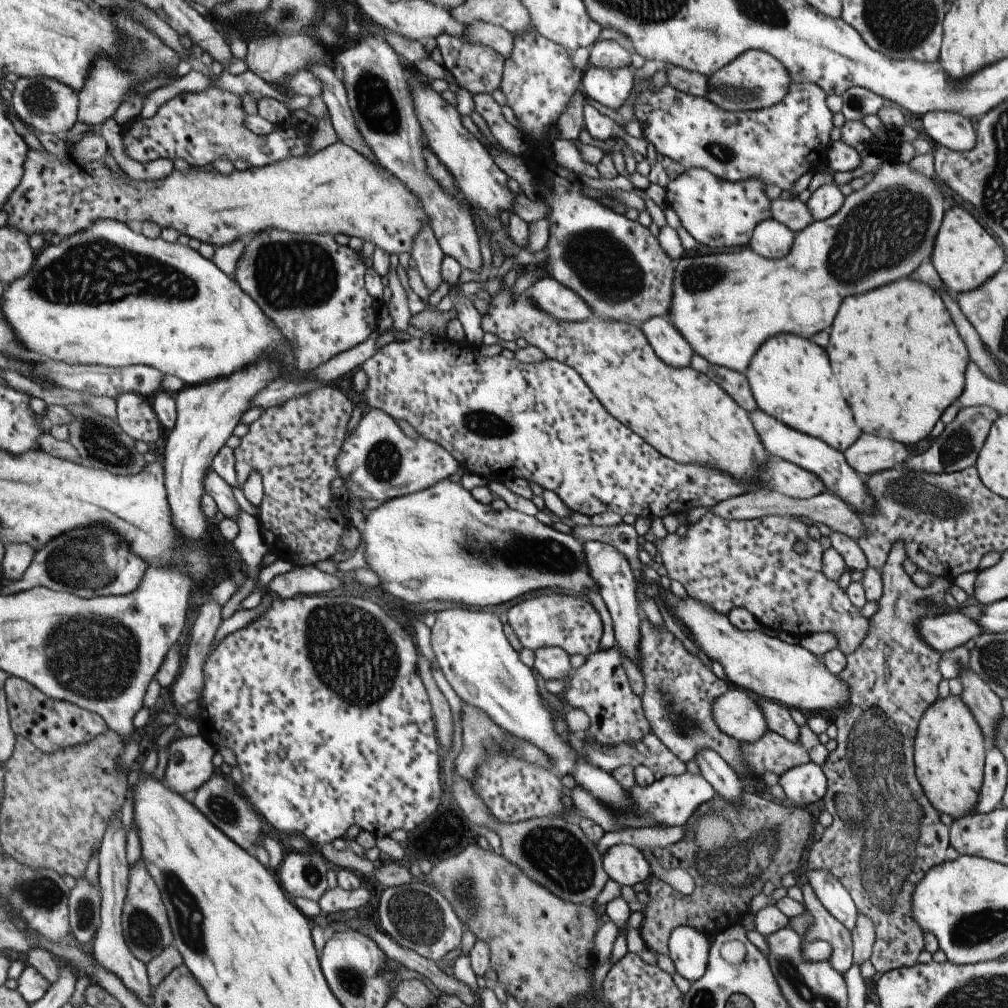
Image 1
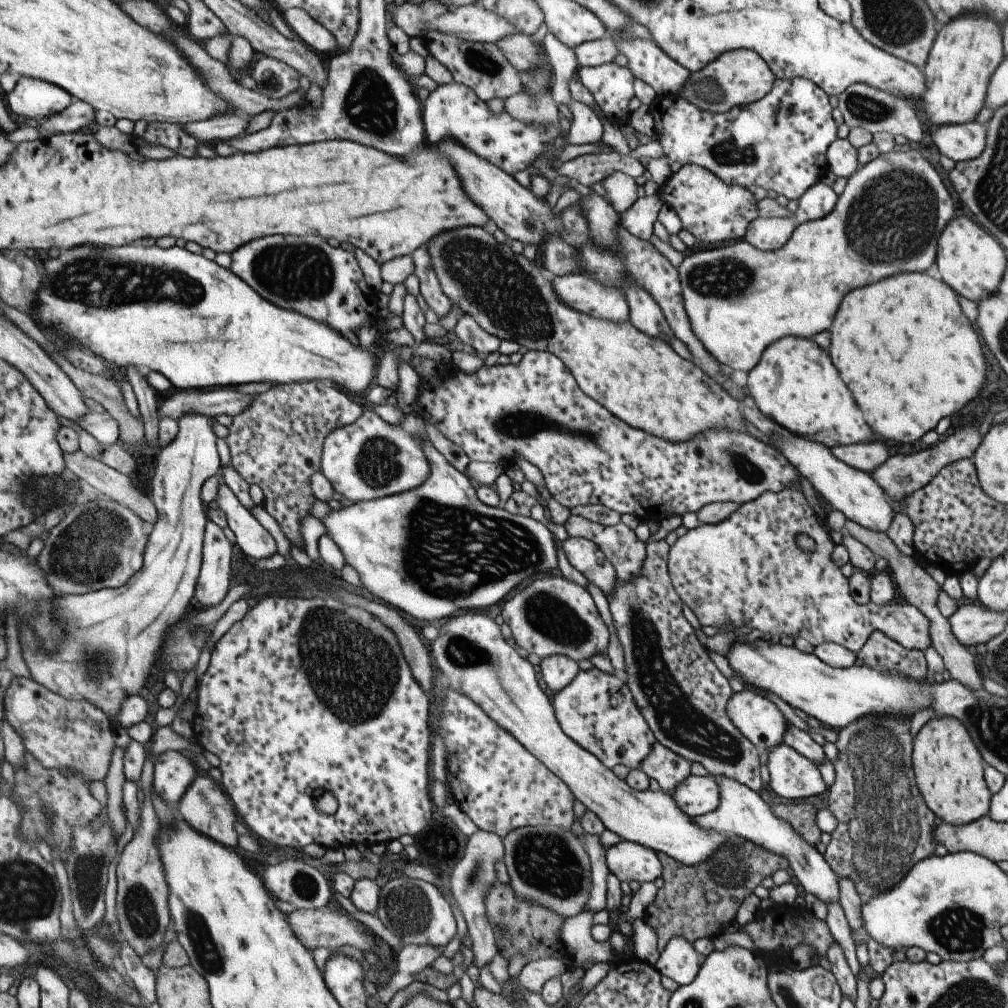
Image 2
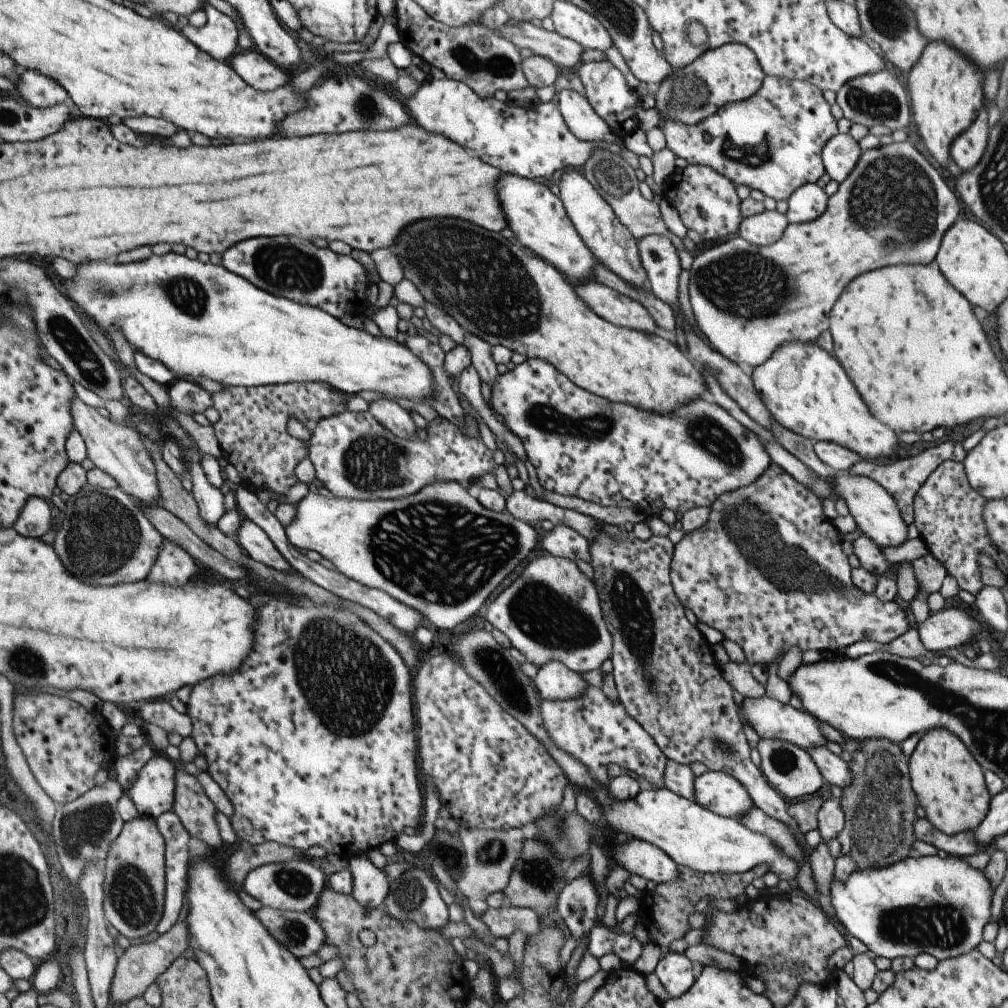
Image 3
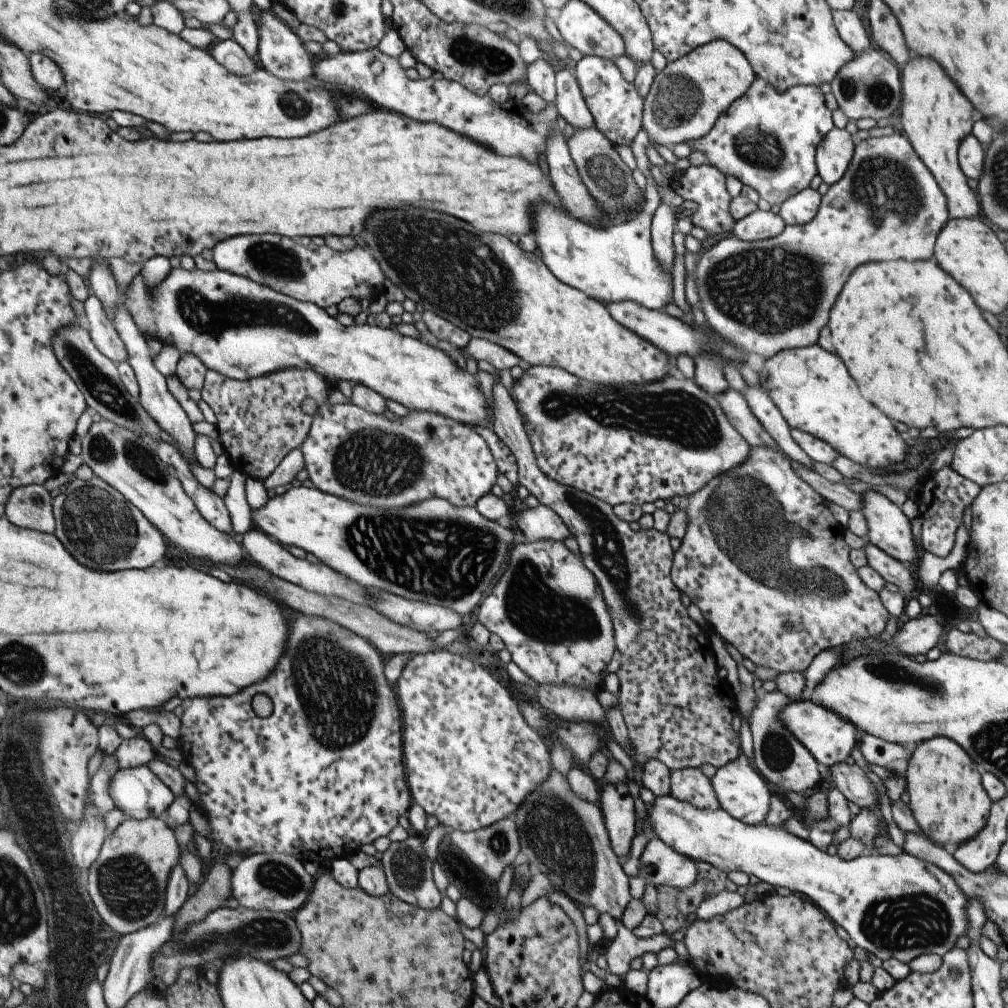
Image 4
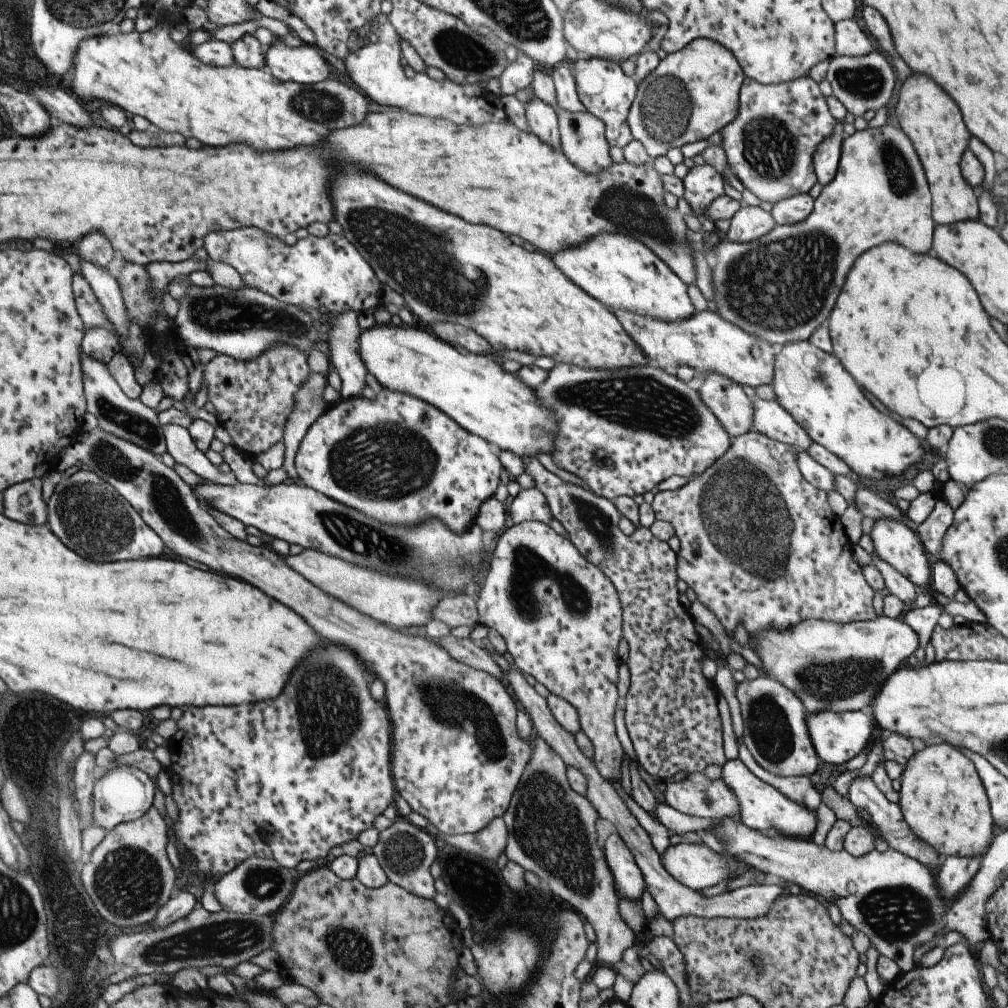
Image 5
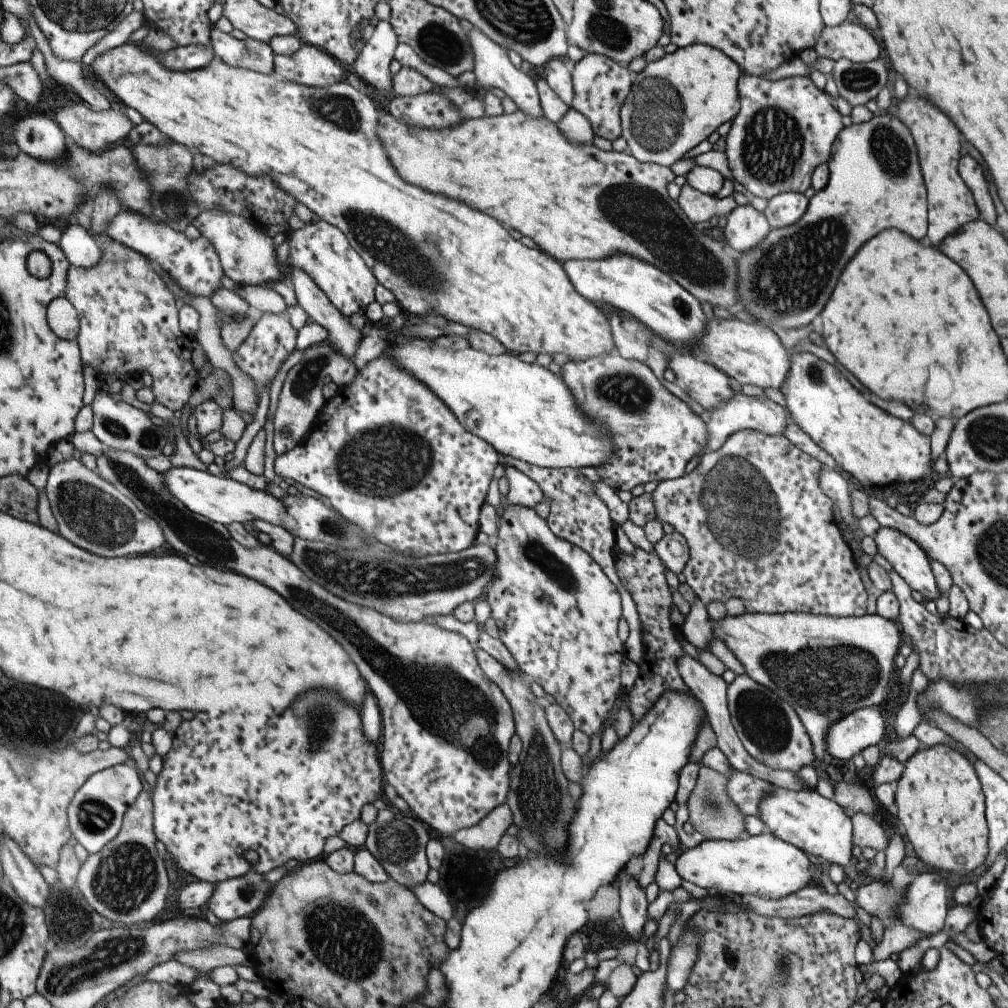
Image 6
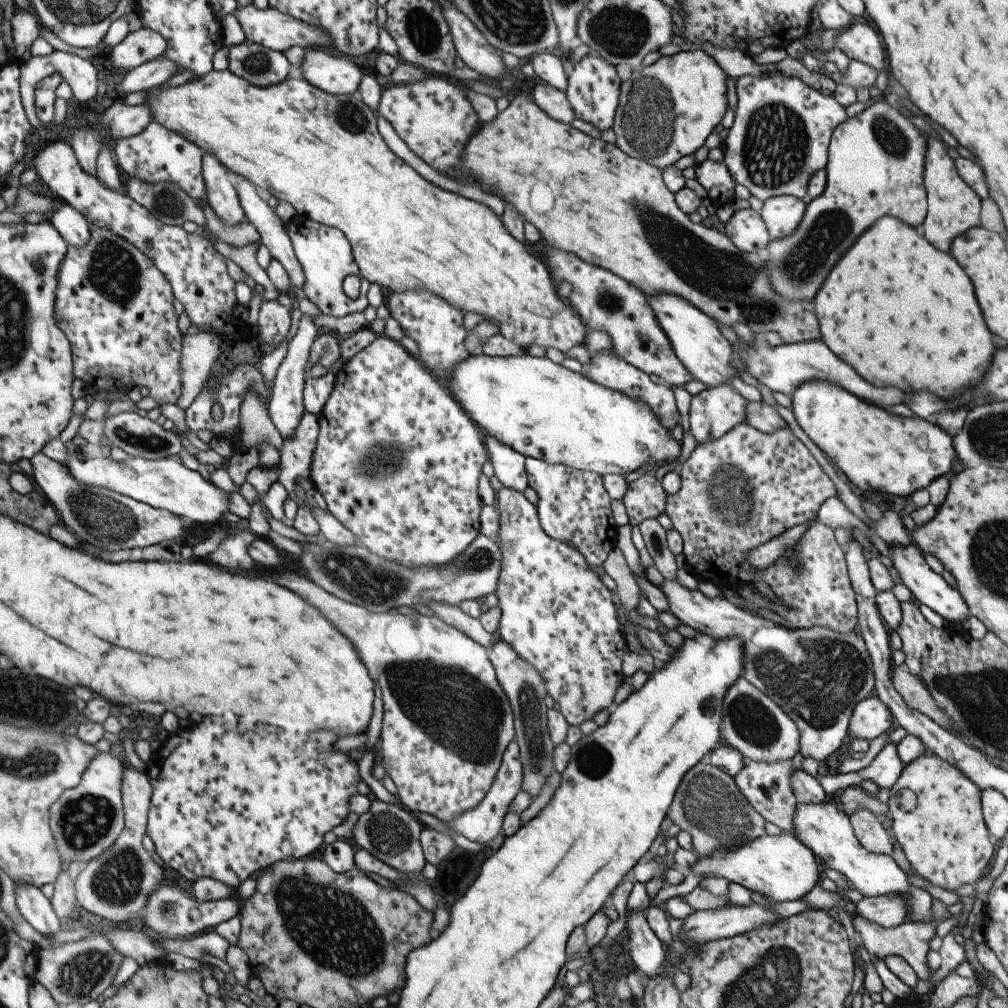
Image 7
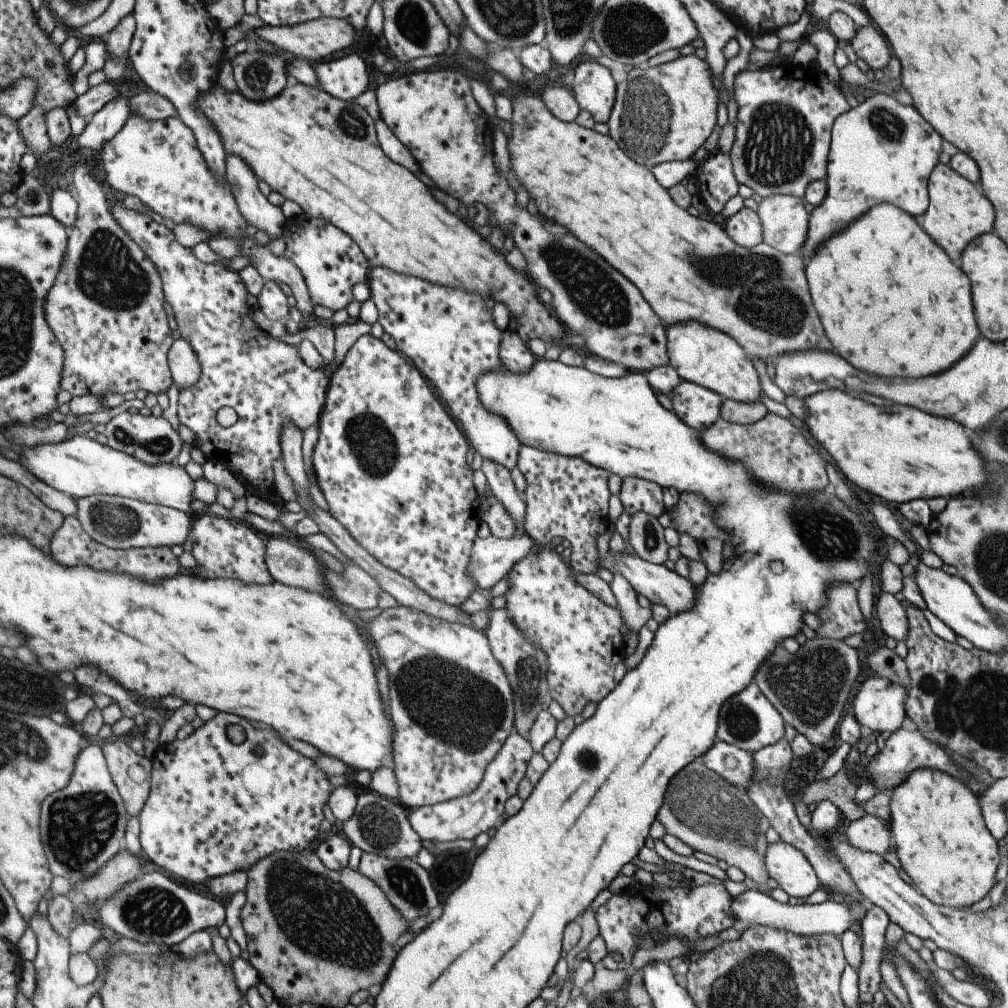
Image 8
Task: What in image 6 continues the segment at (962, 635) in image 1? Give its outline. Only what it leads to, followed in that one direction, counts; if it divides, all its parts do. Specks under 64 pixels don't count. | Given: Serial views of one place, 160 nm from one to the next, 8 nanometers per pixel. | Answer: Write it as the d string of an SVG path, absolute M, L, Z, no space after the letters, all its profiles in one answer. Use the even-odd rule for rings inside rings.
M741 429L731 433L723 444L714 451L703 453L699 457L697 466L687 475L676 479L665 479L656 485L650 494L652 498L656 519L662 523L667 522L673 526L674 531L685 538L688 546L688 559L682 573L685 584L696 594L704 605L717 600L727 602L729 598L739 598L744 606L745 613L767 613L768 615L783 613L809 613L814 615L831 615L837 617L860 617L865 614L865 600L867 592L861 585L854 554L841 537L839 527L833 519L831 500L818 485L818 472L823 467L820 462L801 452L788 441L787 436L769 436L753 429Z

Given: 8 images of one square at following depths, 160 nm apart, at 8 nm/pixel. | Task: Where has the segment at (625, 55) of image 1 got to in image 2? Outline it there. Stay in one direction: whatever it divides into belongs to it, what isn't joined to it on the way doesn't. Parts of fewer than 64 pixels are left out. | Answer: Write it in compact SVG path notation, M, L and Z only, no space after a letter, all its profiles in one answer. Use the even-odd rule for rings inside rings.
M609 36L578 44L572 49L579 67L596 67L611 63L619 53L615 41Z

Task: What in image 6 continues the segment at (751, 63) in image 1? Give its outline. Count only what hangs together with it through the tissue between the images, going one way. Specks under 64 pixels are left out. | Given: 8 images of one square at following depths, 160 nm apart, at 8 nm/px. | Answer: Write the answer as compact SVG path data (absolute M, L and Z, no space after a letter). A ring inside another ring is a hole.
M693 43L648 62L633 82L618 115L627 152L642 163L670 167L739 110L739 67L719 49Z

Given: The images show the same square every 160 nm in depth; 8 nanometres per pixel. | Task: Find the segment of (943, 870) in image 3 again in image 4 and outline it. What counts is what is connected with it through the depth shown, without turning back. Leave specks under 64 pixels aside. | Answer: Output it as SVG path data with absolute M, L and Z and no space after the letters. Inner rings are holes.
M670 794L654 797L646 812L646 819L655 837L685 858L696 863L706 862L720 871L745 872L748 876L757 876L761 882L767 882L771 886L785 886L791 892L802 892L809 900L812 899L835 925L841 926L857 947L861 947L879 960L896 958L899 962L907 964L919 955L934 954L942 957L955 947L959 936L966 936L968 932L968 897L963 894L950 874L915 855L903 853L890 856L869 853L844 861L836 854L830 855L817 850L795 831L788 833L782 828L770 827L763 823L746 825L721 808L698 809L695 805L677 800Z

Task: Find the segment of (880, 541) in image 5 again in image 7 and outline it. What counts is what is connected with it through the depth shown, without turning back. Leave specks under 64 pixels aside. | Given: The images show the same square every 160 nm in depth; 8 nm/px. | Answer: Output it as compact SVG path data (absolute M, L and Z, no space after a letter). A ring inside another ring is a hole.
M912 542L907 546L891 546L889 556L891 556L892 567L899 574L903 586L907 587L907 590L911 593L911 599L914 602L918 605L925 605L938 614L947 623L948 627L955 623L961 624L969 616L969 608L963 602L963 596L957 592L957 588L951 588L940 574L936 574L931 568L927 567L924 556Z

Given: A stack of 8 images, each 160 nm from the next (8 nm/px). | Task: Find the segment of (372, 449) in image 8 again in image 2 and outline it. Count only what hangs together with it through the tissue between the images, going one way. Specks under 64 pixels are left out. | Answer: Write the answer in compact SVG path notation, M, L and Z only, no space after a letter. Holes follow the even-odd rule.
M366 406L355 422L336 428L325 437L320 456L320 473L330 482L333 490L344 496L346 503L351 504L417 488L430 473L429 462L422 449L422 441L426 436L424 424L420 416L410 412L400 423L390 425L373 412L370 406Z

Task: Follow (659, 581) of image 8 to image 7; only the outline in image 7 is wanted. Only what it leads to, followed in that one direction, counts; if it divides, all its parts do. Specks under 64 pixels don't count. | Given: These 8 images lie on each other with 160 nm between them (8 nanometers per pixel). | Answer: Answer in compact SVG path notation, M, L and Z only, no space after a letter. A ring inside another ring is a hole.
M663 580L657 588L667 600L667 613L677 618L683 625L719 640L729 636L741 638L741 644L743 644L741 677L775 702L775 705L779 706L787 718L795 724L799 734L798 752L802 758L822 761L841 746L855 704L874 694L873 670L865 644L859 634L849 632L849 634L841 635L839 632L833 632L829 628L819 628L819 626L811 626L811 629L806 630L790 630L773 624L771 620L740 610L723 596L707 598L699 590L687 590L675 580Z

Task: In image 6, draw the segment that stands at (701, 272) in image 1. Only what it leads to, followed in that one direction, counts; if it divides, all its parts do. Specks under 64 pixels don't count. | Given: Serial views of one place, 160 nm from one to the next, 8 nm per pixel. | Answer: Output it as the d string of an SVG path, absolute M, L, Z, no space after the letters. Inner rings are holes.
M880 112L873 114L867 122L843 127L832 142L826 163L827 184L808 200L802 217L789 226L770 229L759 245L744 250L736 259L736 302L760 322L759 325L768 329L792 329L817 323L815 318L829 300L843 266L864 242L878 232L897 229L916 241L926 235L926 188L918 154L910 132L897 117Z

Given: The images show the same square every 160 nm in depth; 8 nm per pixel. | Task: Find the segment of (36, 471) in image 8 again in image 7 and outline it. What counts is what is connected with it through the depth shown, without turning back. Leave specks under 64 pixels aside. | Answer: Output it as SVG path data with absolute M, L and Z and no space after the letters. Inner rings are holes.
M78 455L70 456L63 466L69 476L75 478L81 486L107 488L132 500L141 502L155 509L165 509L186 522L197 522L206 526L222 525L223 514L227 514L227 493L203 480L197 471L188 470L174 457L159 458L149 461L131 457L115 462L108 458L86 459Z

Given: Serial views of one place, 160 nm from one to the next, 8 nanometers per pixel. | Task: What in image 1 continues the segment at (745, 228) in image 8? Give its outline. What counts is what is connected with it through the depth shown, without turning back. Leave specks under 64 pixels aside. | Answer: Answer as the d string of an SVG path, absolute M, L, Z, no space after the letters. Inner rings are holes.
M775 219L758 222L747 247L763 258L783 258L791 248L795 233Z

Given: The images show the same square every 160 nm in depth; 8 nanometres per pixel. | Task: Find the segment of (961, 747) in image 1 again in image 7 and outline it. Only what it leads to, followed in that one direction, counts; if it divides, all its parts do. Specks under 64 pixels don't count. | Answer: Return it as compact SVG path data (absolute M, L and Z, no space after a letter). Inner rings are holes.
M930 752L922 754L905 765L899 778L890 788L886 805L888 806L887 815L891 819L891 832L907 858L912 872L929 882L931 889L937 887L947 892L956 892L964 884L977 883L989 869L994 844L982 818L980 792L979 788L969 778L965 778L955 766L943 762ZM905 789L913 792L917 800L915 808L909 812L897 806L897 796L901 790Z

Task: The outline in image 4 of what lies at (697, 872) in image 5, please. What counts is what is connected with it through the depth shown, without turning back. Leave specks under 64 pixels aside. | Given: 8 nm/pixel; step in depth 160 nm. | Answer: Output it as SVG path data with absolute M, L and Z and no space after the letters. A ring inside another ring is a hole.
M657 837L649 840L638 859L638 876L655 887L683 888L696 879L696 862L677 854Z

